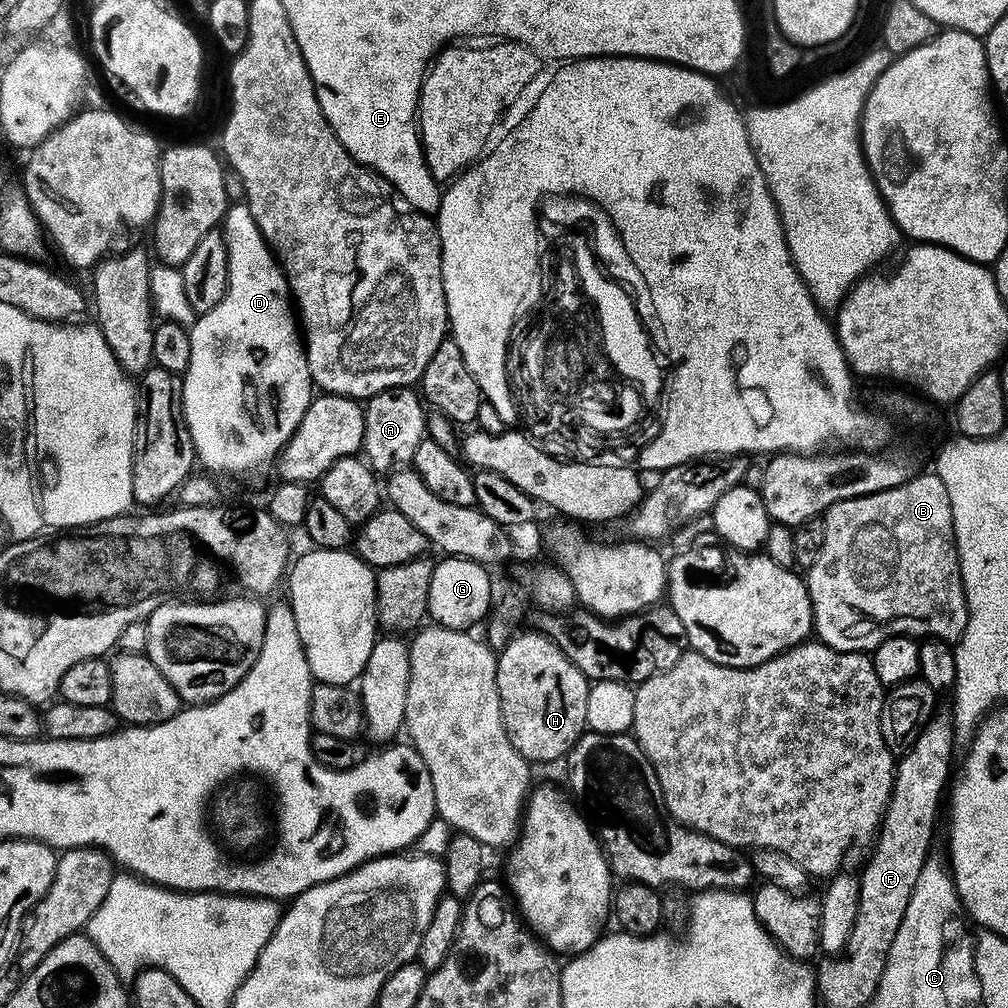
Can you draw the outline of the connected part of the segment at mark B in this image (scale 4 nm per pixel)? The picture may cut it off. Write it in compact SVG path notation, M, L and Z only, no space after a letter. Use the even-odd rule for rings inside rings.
M935 474L929 476L913 475L912 479L896 488L885 492L875 492L869 496L855 496L849 500L839 500L837 504L828 507L822 516L826 526L826 539L822 541L822 550L818 558L806 569L806 583L808 597L812 603L812 626L819 643L830 646L839 652L863 652L871 653L873 648L891 636L910 636L913 638L931 638L933 640L947 640L955 642L966 630L968 621L968 607L966 606L966 594L964 583L960 573L960 559L956 549L956 535L954 534L954 518L950 506L950 494L946 494L946 486L942 478Z

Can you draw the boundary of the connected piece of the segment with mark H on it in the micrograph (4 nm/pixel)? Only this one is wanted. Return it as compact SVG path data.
M543 631L524 632L499 649L496 658L498 698L506 734L525 760L556 760L567 757L571 747L584 735L586 698L590 681L562 654L562 650Z

